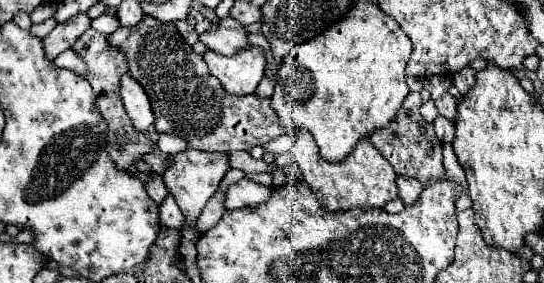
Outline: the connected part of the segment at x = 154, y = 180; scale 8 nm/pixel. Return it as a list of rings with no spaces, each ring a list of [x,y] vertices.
[[[151,173],[151,179],[147,181],[145,187],[147,187],[147,191],[149,191],[149,197],[155,199],[157,203],[161,203],[161,201],[165,199],[165,195],[167,195],[165,181],[163,181],[163,177],[161,177],[159,173]]]

